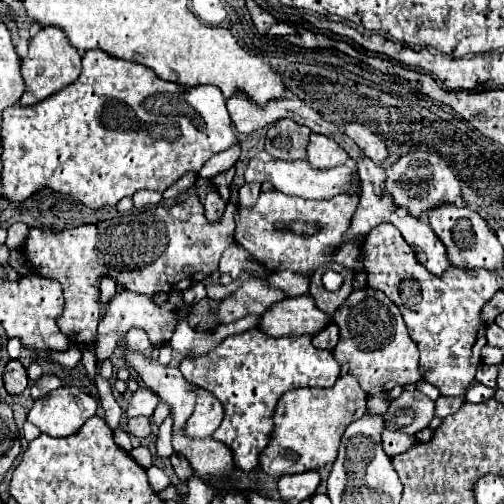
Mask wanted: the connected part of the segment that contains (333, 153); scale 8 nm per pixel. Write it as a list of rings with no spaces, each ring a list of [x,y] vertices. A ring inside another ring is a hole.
[[[312,134],[310,144],[308,144],[308,162],[310,166],[320,168],[334,168],[340,166],[348,160],[348,154],[328,136],[322,134]]]

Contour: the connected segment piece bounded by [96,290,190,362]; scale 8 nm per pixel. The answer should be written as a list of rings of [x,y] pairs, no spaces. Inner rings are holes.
[[[128,290],[118,292],[110,300],[110,308],[98,324],[98,344],[96,344],[98,362],[112,356],[118,340],[124,338],[130,328],[142,328],[154,346],[164,346],[172,338],[172,332],[180,322],[180,318],[186,318],[188,314],[190,314],[190,306],[184,302],[182,294],[168,294],[168,300],[164,304],[156,304],[154,298],[148,294],[136,294]]]

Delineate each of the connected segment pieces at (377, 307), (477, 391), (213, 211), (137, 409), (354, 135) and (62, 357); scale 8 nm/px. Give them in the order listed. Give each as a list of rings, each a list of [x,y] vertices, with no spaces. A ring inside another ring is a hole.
[[[364,288],[354,290],[344,304],[332,314],[332,320],[340,328],[340,342],[332,352],[338,364],[348,364],[350,374],[358,378],[360,388],[372,396],[380,390],[392,390],[394,386],[416,384],[418,374],[418,346],[412,342],[398,306],[384,292]]]
[[[474,381],[465,393],[467,402],[480,403],[494,397],[495,390]]]
[[[210,192],[204,200],[204,216],[208,218],[208,222],[218,222],[224,214],[226,202],[220,198],[218,192]]]
[[[138,388],[138,392],[134,392],[134,396],[130,398],[126,414],[128,416],[152,416],[156,404],[158,404],[158,398],[152,390]]]
[[[344,122],[342,124],[342,130],[346,132],[348,138],[352,138],[358,148],[370,158],[374,160],[376,164],[382,164],[384,158],[386,158],[386,146],[384,142],[364,124],[352,124],[352,122]]]
[[[72,346],[66,352],[50,350],[50,352],[48,352],[48,358],[50,358],[52,362],[58,362],[66,367],[74,368],[81,361],[82,353],[76,346]]]

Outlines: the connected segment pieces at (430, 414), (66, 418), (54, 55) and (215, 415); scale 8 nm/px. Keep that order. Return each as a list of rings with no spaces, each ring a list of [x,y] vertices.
[[[406,390],[392,402],[388,414],[382,418],[386,428],[412,436],[418,430],[424,430],[434,418],[434,402],[416,390]]]
[[[62,386],[52,394],[38,398],[28,412],[28,422],[40,428],[40,432],[60,438],[74,434],[92,414],[96,414],[98,400],[80,388]]]
[[[56,26],[42,28],[32,40],[28,48],[28,56],[22,60],[22,78],[26,82],[26,92],[20,98],[22,106],[34,106],[58,90],[66,88],[80,76],[80,54],[72,48],[64,36],[64,32]]]
[[[200,390],[194,414],[190,416],[186,426],[186,434],[206,438],[220,426],[222,416],[224,416],[224,410],[220,402],[208,390]]]

